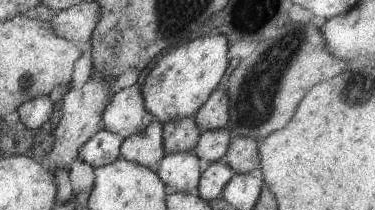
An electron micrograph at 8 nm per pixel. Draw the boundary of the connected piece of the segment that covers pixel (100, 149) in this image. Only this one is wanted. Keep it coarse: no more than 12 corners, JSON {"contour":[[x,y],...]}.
{"contour":[[100,129],[78,149],[92,168],[119,157],[117,134]]}

